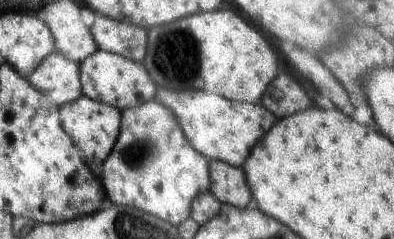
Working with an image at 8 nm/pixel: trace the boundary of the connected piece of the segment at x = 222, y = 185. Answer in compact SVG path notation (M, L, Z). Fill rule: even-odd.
M220 160L209 161L210 192L222 204L238 209L253 205L251 189L242 168L232 167Z

